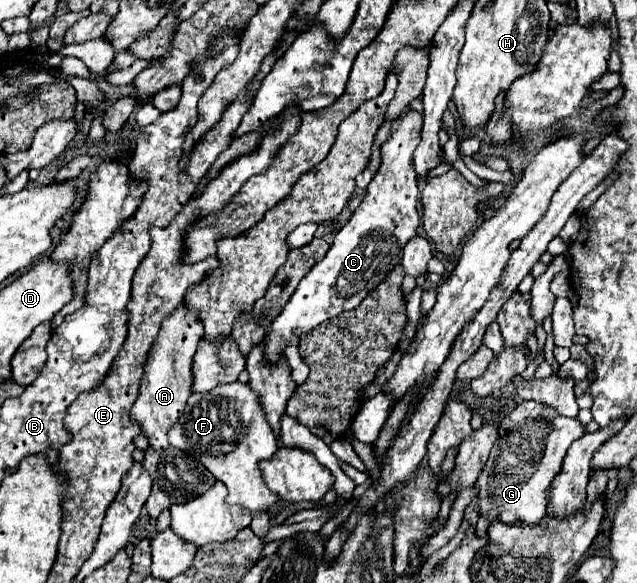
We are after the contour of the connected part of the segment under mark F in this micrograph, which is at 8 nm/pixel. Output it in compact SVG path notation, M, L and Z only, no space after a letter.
M239 381L219 385L207 393L193 393L185 413L169 431L169 443L183 453L199 459L229 489L227 503L235 503L257 517L261 513L279 513L279 497L271 493L259 471L259 463L275 455L277 439L267 425L259 397Z

